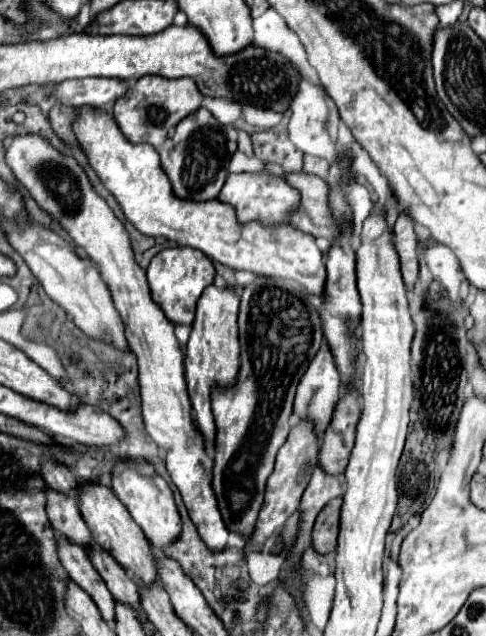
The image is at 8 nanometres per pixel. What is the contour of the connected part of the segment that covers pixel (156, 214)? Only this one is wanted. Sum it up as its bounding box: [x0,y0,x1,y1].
[71,107,325,295]

